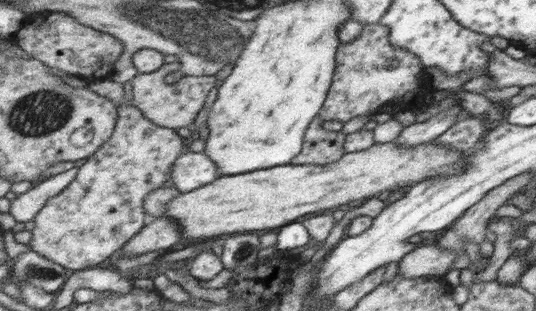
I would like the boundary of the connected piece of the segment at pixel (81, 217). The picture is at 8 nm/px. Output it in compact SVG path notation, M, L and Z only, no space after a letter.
M130 101L118 105L118 124L109 142L85 161L73 184L57 197L49 199L34 219L35 227L31 231L33 236L29 244L31 250L73 271L101 264L113 252L118 252L138 236L149 224L151 216L145 209L146 197L152 191L170 185L171 168L186 150L185 139L177 134L177 130L155 124Z

